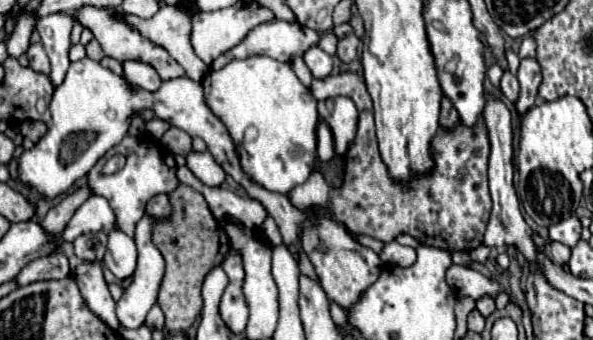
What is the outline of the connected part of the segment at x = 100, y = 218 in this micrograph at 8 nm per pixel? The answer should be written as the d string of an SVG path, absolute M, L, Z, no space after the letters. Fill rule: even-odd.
M92 195L72 215L66 229L60 235L60 241L72 243L76 237L80 237L84 233L96 233L96 231L110 233L114 227L116 227L116 215L114 215L112 207L108 205L108 201L100 195Z

